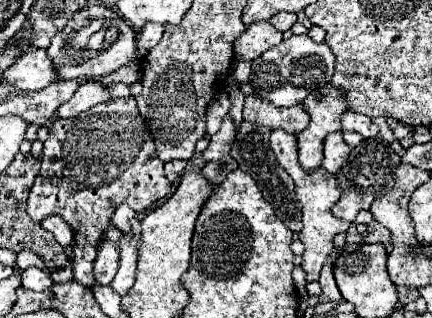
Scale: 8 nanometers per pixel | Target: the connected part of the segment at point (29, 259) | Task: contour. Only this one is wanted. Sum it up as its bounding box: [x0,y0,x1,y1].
[17,251,47,271]

